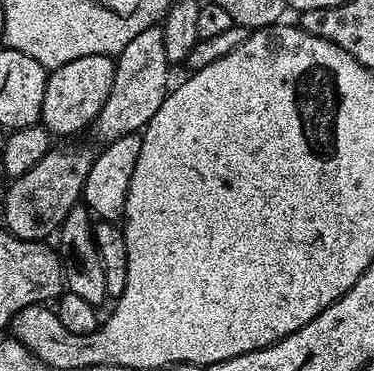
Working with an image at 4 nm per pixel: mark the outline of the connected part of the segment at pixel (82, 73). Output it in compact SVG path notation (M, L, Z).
M88 55L67 65L59 65L49 71L47 89L43 89L41 126L48 129L50 136L73 135L92 124L111 93L114 60L107 55Z

